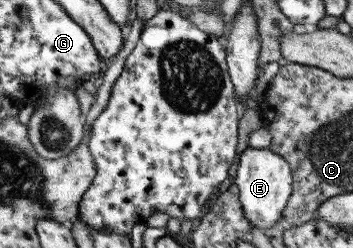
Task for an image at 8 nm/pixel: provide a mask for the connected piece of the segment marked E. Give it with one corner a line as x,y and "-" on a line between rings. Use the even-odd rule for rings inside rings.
248,147
240,153
233,184
238,189
238,200
243,218
254,228
265,231
273,224
283,221
283,209
291,195
292,177
288,164
267,148

